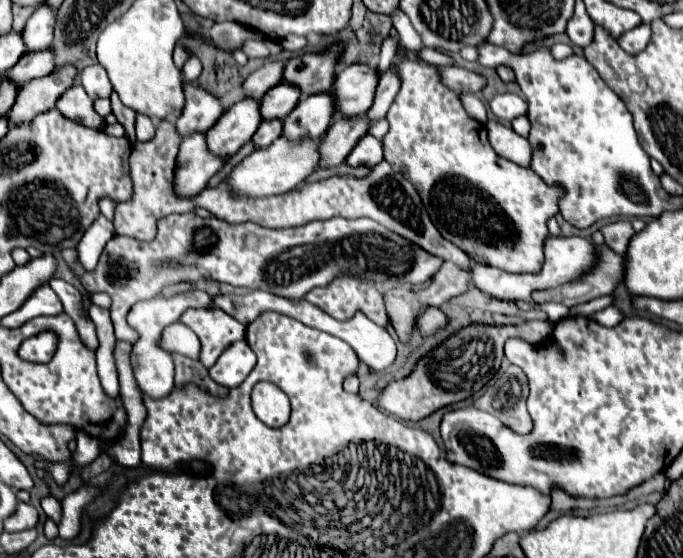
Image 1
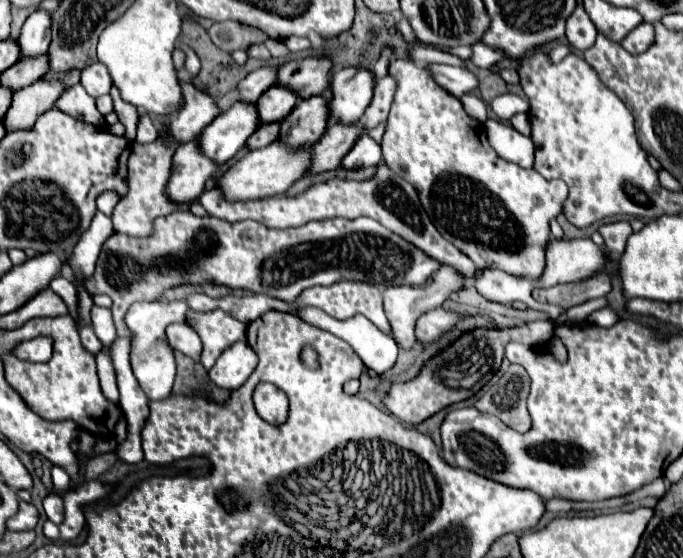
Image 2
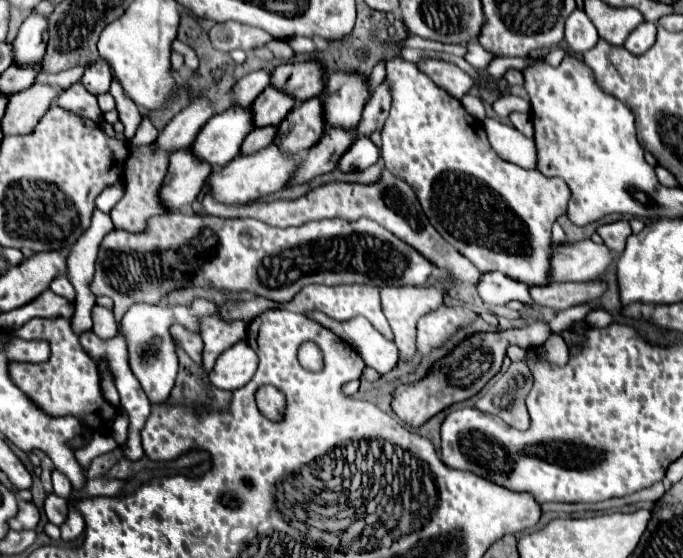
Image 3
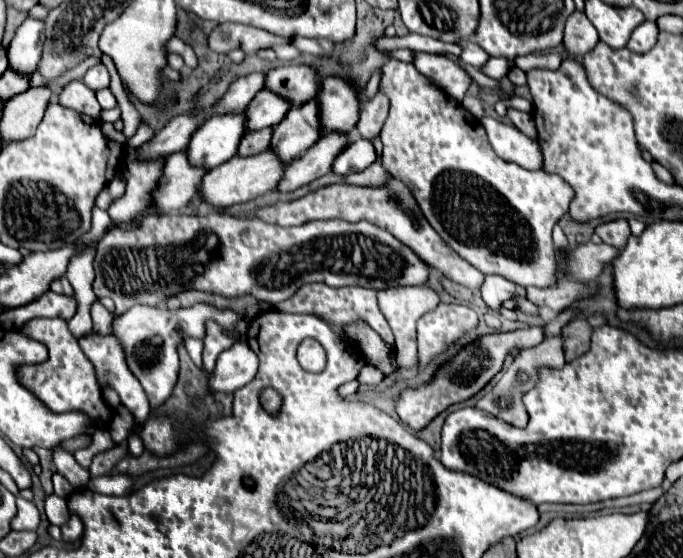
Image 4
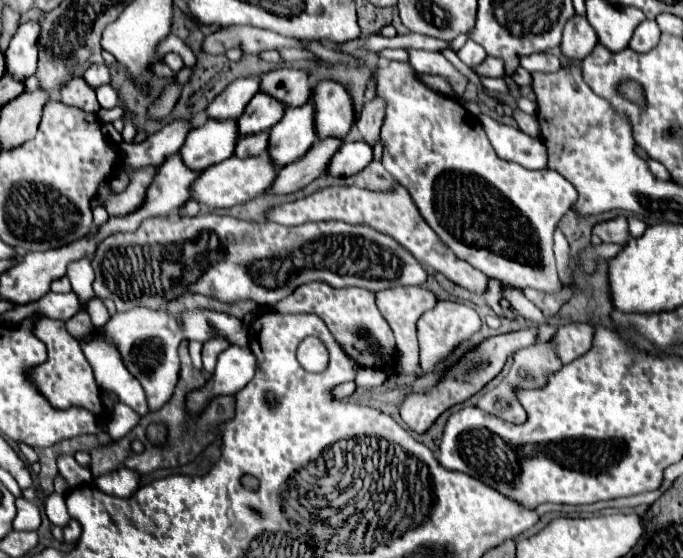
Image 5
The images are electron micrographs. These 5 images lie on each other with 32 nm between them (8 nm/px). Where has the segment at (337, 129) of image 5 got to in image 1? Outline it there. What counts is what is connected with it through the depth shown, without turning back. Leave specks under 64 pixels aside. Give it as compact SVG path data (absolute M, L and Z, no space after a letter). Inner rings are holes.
M352 64L336 72L332 92L336 96L334 108L340 116L360 118L372 106L378 74L366 64Z

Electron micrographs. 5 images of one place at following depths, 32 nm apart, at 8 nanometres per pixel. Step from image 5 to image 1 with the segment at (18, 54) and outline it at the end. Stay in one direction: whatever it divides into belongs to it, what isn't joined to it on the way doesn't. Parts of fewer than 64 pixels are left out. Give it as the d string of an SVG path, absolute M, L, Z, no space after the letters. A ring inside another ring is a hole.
M44 4L38 6L38 10L28 18L22 30L22 42L26 46L26 52L42 52L50 48L52 24L54 24L54 12Z

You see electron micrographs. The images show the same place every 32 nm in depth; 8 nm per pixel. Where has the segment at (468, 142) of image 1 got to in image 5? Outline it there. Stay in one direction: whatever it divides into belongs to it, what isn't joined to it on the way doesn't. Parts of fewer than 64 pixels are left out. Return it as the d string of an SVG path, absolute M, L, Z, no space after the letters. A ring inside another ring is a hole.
M388 62L384 68L376 68L370 80L376 84L376 96L386 104L380 134L384 146L382 164L388 174L408 190L420 216L440 240L458 258L470 262L490 278L498 278L520 290L534 288L550 294L560 292L562 282L556 274L552 236L562 216L578 200L576 188L556 170L526 170L520 164L498 158L478 118L458 100L442 96L422 84L408 62Z

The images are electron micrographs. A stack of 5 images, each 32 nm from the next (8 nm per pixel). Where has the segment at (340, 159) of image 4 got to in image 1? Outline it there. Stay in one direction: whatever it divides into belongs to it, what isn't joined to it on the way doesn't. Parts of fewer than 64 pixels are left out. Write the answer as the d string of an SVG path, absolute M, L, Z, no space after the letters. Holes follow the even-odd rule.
M364 134L360 138L360 142L354 146L354 150L348 154L346 158L346 164L348 166L376 166L378 162L382 162L384 156L382 156L382 142L376 140L374 136L370 134Z

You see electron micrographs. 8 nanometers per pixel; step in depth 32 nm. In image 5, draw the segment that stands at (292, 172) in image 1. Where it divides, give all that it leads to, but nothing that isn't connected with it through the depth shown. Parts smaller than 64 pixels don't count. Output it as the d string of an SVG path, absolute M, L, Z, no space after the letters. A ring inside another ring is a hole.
M262 152L256 158L226 158L220 164L212 164L210 168L202 170L200 176L190 184L190 198L198 204L210 208L210 210L224 210L232 208L236 204L244 204L256 196L260 196L264 190L272 186L272 180L276 178L278 168L270 164L270 158L266 152Z

